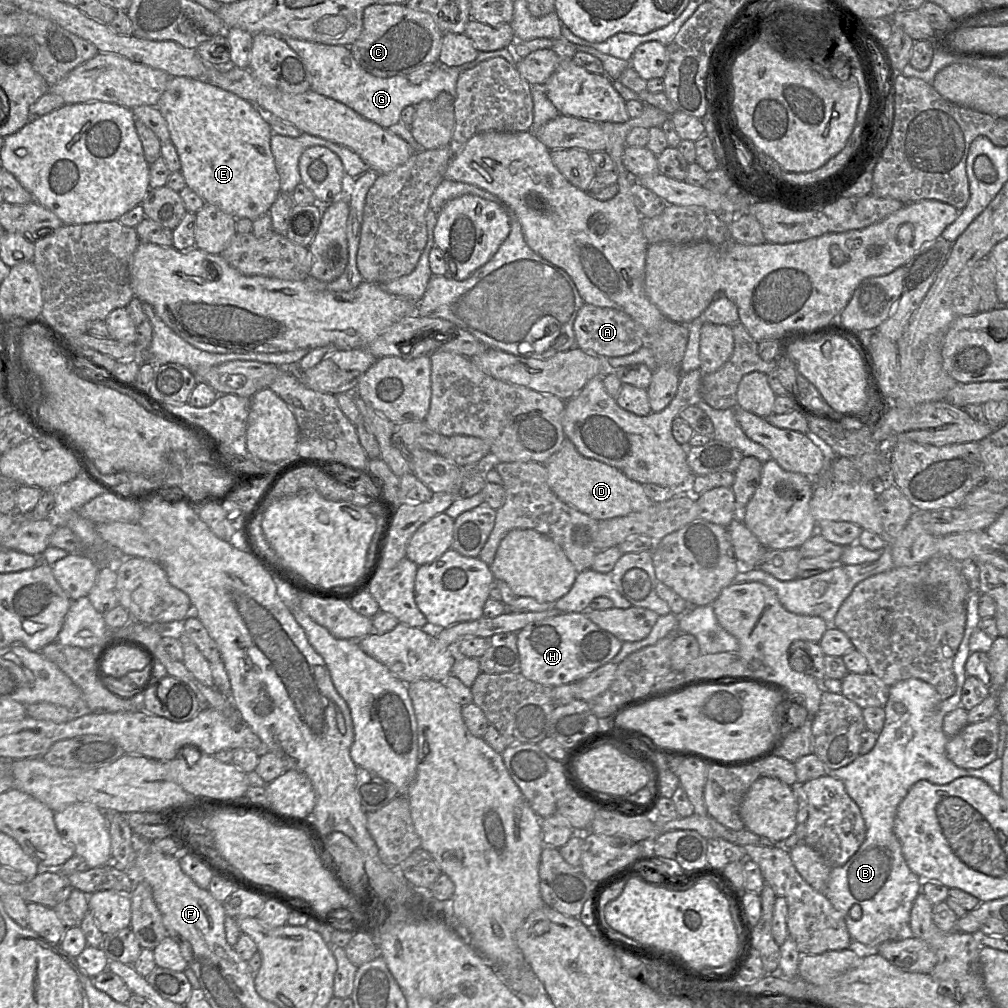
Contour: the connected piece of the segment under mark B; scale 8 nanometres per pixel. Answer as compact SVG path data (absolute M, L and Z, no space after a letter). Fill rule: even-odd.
M970 590L966 600L966 625L963 639L953 660L956 690L954 694L943 699L933 686L919 679L911 678L900 681L890 687L889 698L884 707L885 722L881 733L878 735L874 748L867 754L859 755L852 763L842 768L829 771L829 776L843 782L851 799L858 805L866 827L866 837L857 852L842 866L832 867L828 879L825 896L838 910L846 923L853 943L858 943L862 948L862 958L869 954L878 954L877 947L888 940L901 938L908 933L908 923L913 903L922 891L922 880L907 865L899 840L894 833L894 820L899 804L906 797L910 788L919 780L926 780L936 785L946 785L960 777L970 776L985 781L994 792L1001 794L1002 759L997 758L980 769L963 769L957 767L946 754L946 744L949 740L942 729L945 715L961 706L962 689L967 678L965 671L966 661L972 652L988 652L994 638L986 634L978 624L981 618L978 615L978 590ZM853 905L859 905L862 916L854 920L850 916Z

